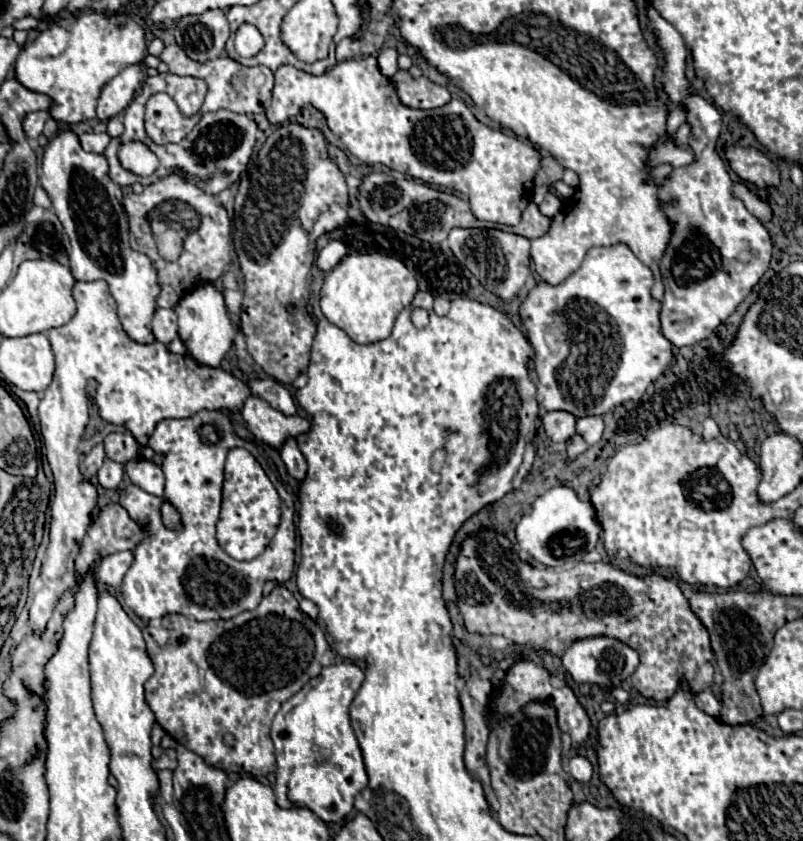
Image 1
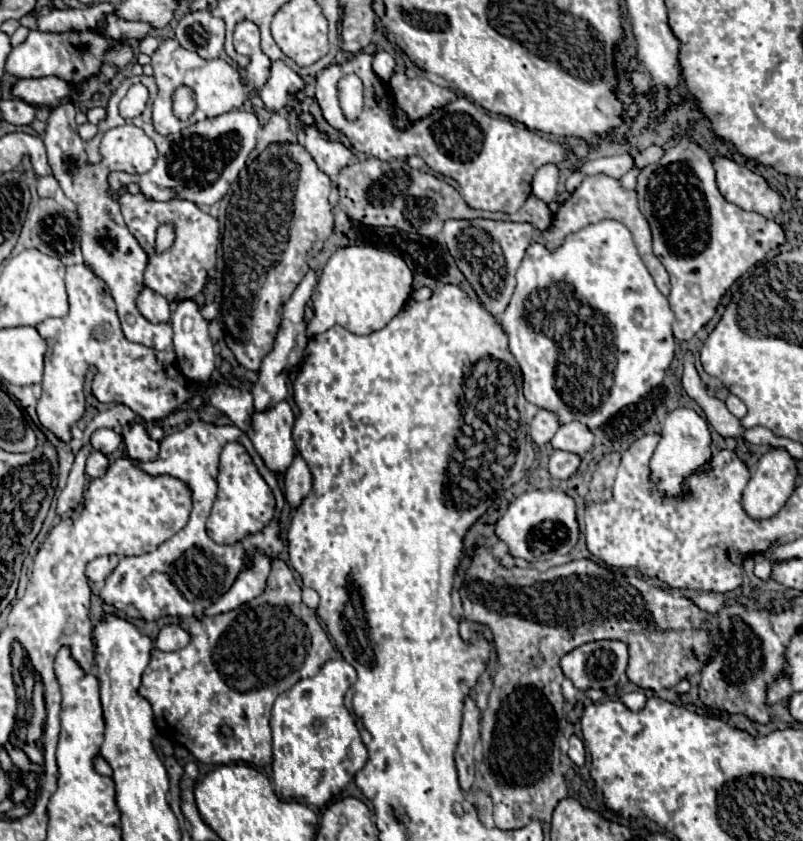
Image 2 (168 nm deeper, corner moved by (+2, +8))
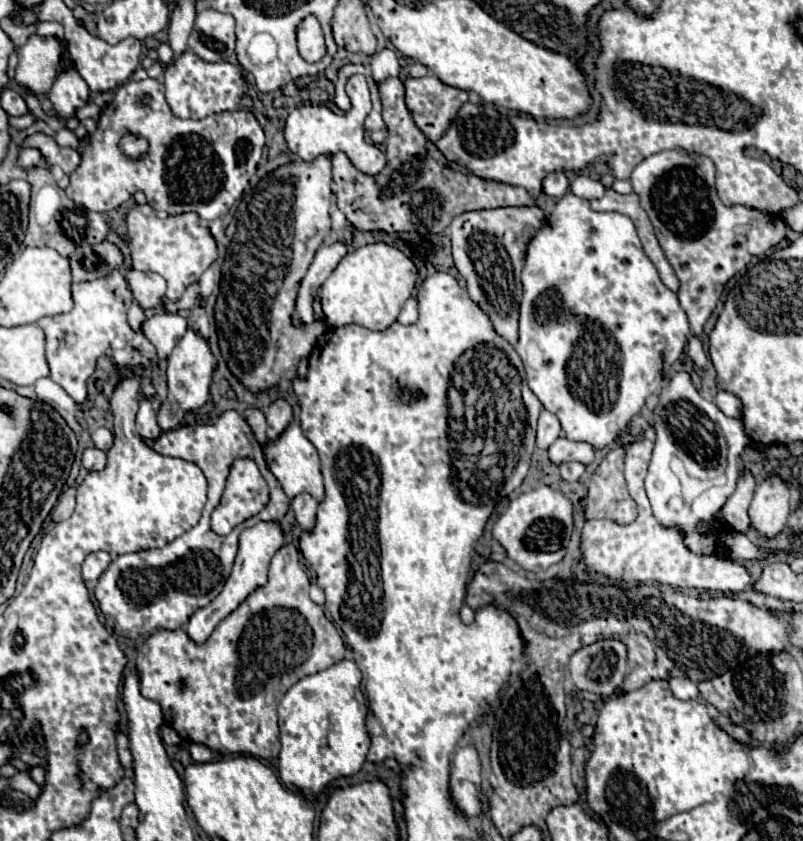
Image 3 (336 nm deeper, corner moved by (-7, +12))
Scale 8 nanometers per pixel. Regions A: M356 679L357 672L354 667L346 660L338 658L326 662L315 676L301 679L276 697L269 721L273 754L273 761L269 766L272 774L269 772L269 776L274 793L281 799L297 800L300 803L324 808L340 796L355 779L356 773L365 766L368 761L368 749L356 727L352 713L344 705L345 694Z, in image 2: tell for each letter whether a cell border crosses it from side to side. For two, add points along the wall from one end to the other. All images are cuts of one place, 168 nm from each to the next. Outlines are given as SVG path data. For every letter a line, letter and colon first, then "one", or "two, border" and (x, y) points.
A: one

